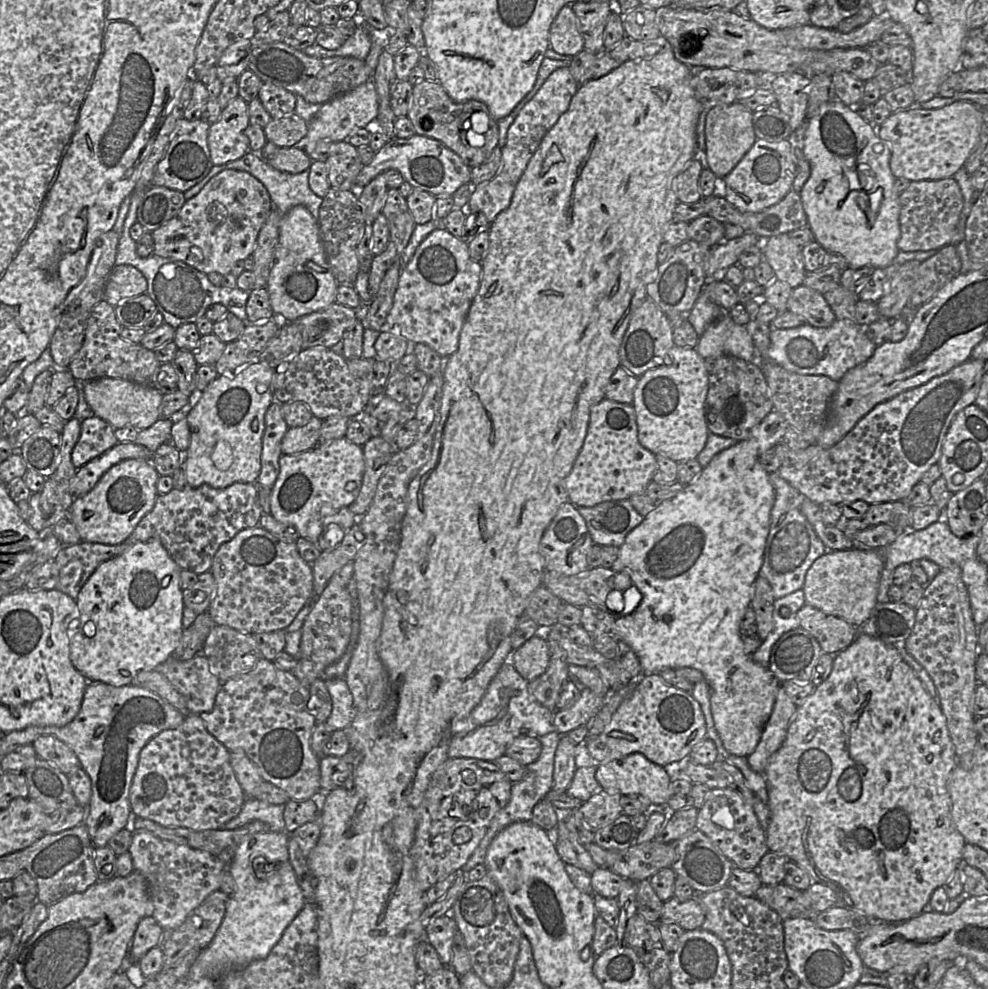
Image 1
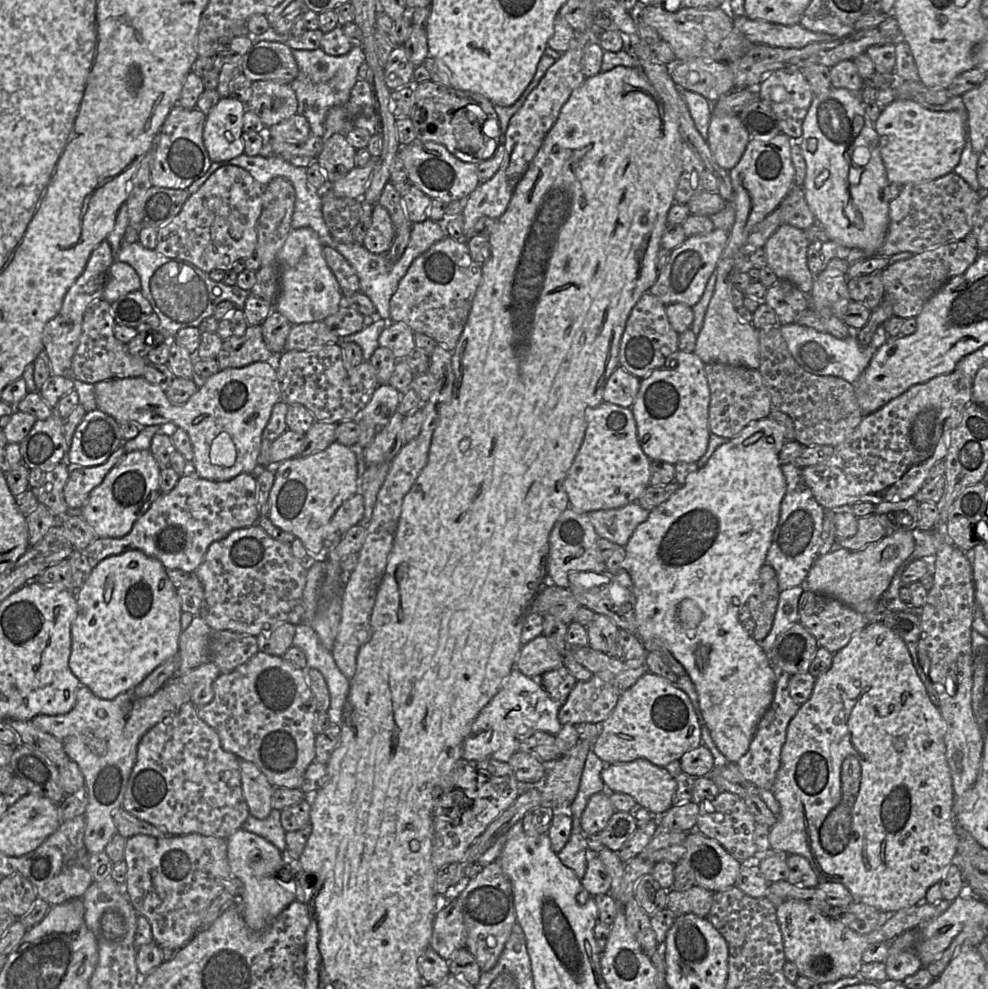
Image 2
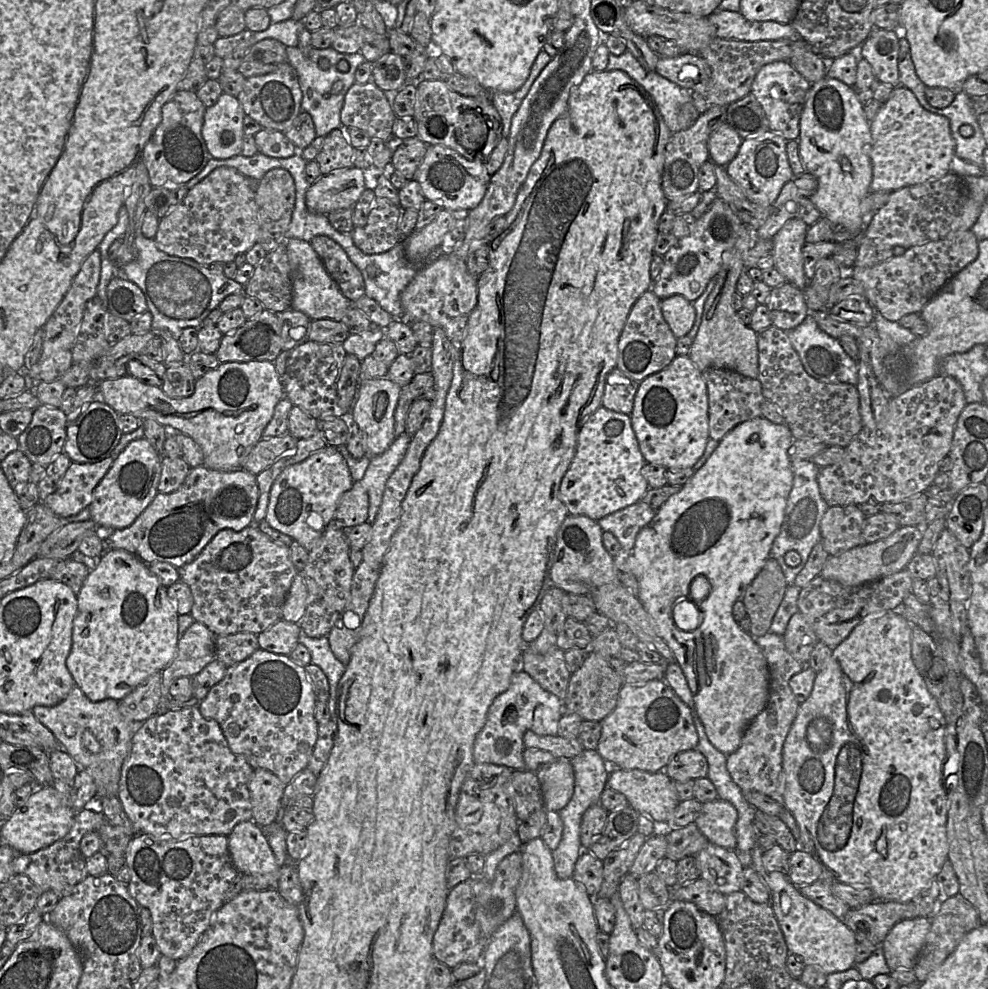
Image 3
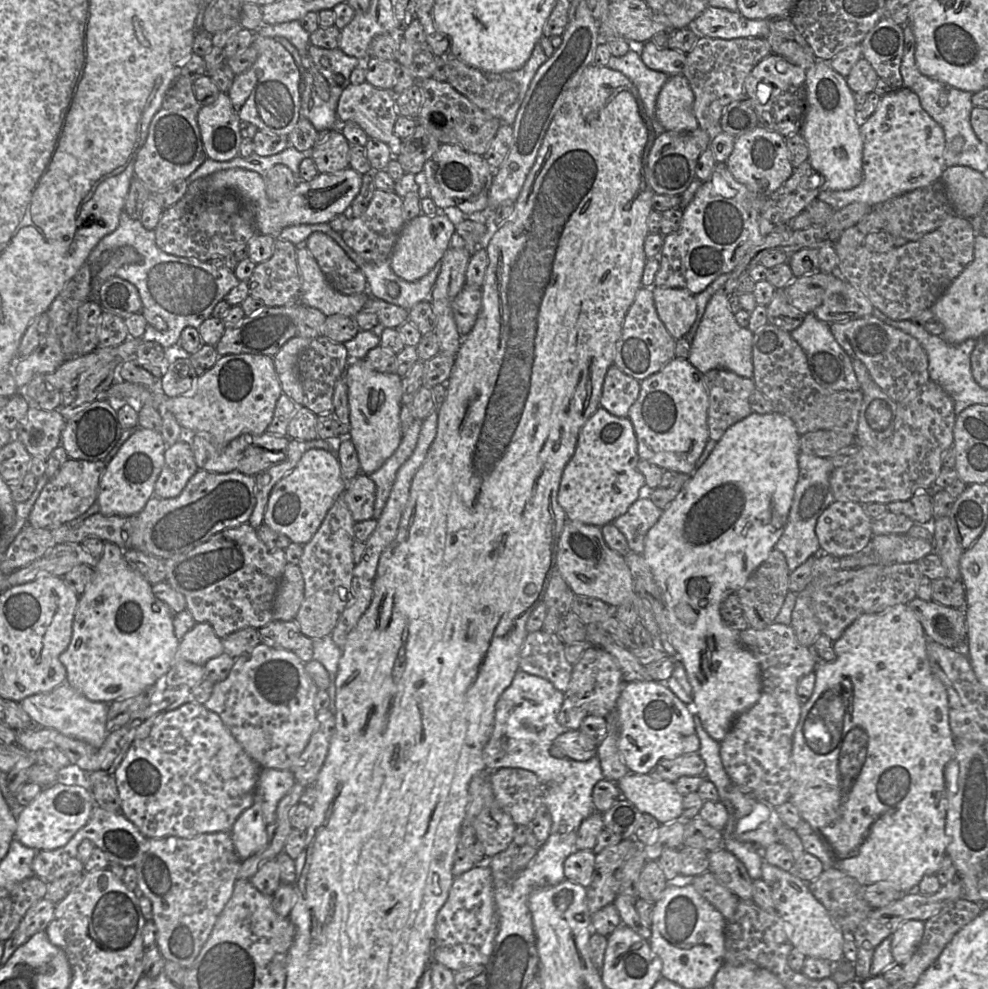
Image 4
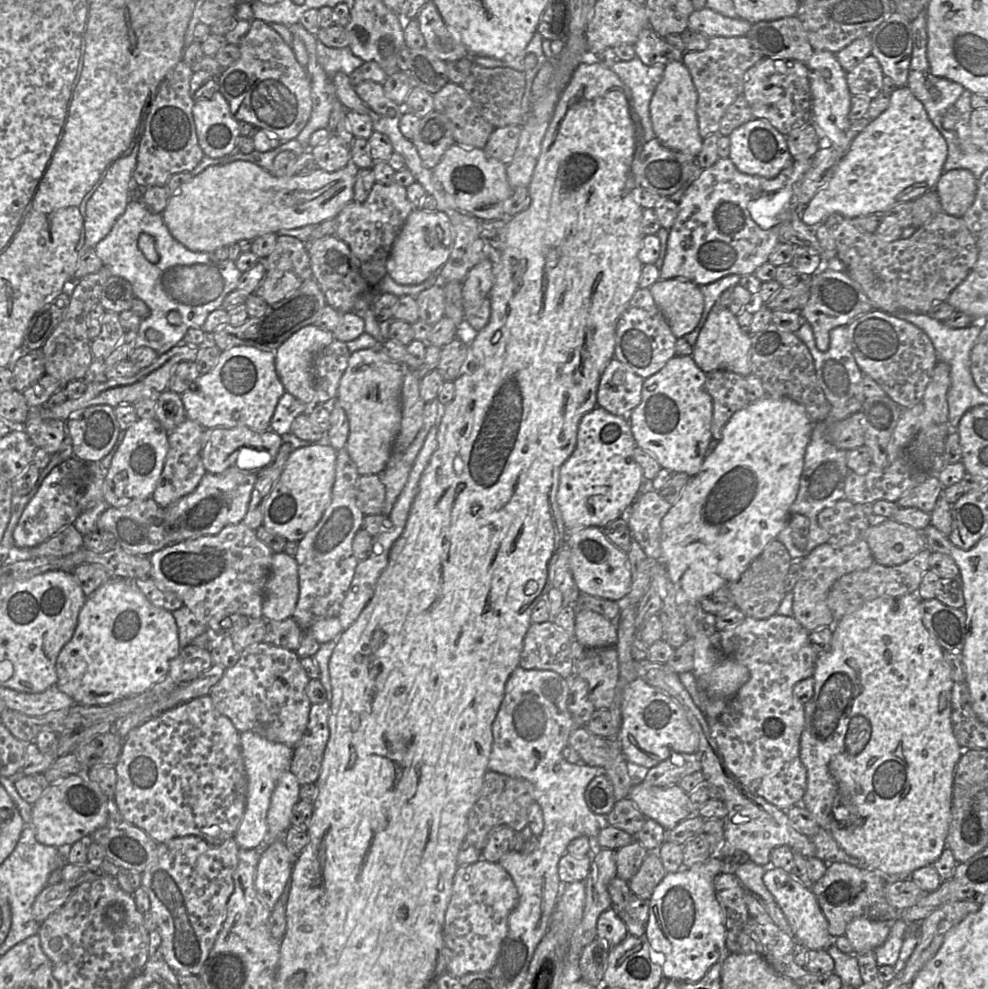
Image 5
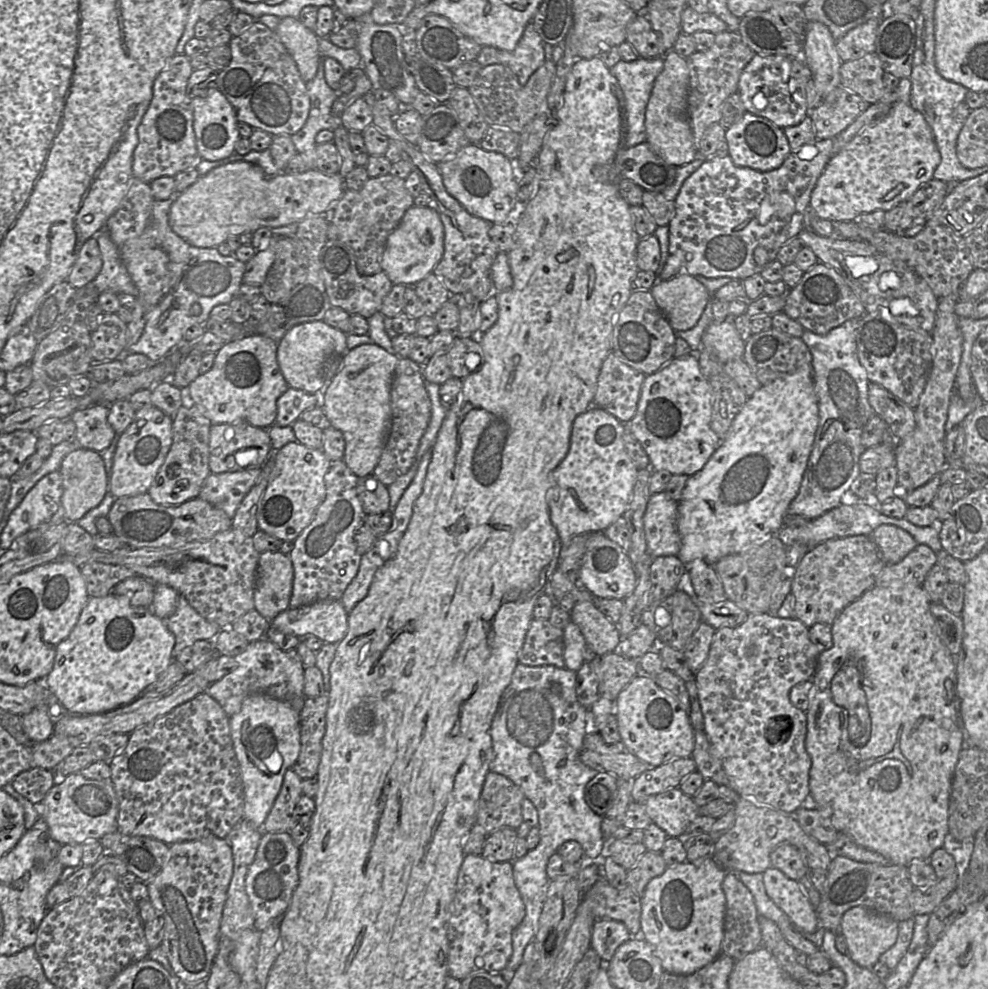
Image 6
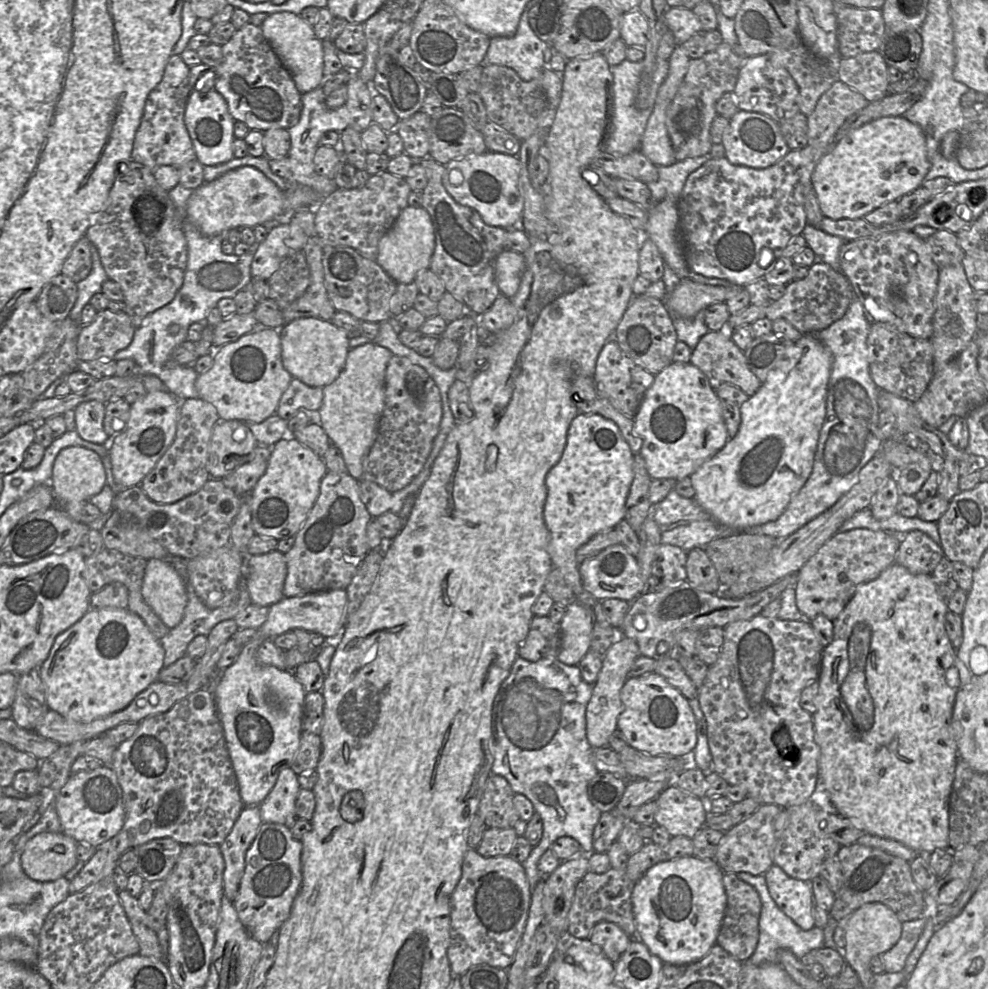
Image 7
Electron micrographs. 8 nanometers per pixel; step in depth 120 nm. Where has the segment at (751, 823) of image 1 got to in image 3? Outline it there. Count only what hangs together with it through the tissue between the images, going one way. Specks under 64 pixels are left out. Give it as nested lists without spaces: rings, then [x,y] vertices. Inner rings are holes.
[[[715,799],[702,803],[695,824],[710,843],[736,849],[737,809],[728,801]]]

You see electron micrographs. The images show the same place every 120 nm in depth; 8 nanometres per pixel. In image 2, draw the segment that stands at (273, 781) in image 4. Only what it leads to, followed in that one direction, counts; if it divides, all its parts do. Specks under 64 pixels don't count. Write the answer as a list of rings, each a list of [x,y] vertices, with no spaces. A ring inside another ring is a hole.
[[[240,760],[240,772],[242,791],[249,813],[258,819],[267,818],[272,810],[271,800],[275,787],[252,762]]]

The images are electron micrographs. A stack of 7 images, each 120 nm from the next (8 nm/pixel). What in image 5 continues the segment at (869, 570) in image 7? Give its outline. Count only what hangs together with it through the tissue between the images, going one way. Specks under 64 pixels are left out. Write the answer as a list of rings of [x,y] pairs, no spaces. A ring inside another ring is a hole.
[[[865,539],[852,545],[835,547],[824,543],[814,548],[801,560],[801,574],[793,592],[793,616],[809,632],[834,626],[834,618],[827,605],[828,593],[833,584],[843,575],[865,570],[875,562]]]

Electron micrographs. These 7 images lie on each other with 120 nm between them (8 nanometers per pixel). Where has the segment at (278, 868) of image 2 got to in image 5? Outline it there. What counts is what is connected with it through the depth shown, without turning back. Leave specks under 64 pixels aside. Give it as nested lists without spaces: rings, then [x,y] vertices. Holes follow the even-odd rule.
[[[246,731],[240,733],[241,751],[247,773],[246,805],[242,820],[234,834],[241,849],[263,849],[268,843],[267,812],[271,796],[280,775],[290,770],[294,749],[279,742],[272,742],[262,735]]]

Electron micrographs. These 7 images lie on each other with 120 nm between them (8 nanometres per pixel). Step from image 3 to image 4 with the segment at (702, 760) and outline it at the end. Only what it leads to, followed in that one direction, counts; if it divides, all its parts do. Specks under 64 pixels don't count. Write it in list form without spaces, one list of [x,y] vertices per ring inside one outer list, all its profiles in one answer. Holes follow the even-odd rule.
[[[698,753],[661,760],[651,772],[656,777],[675,783],[683,776],[704,776],[705,762]]]

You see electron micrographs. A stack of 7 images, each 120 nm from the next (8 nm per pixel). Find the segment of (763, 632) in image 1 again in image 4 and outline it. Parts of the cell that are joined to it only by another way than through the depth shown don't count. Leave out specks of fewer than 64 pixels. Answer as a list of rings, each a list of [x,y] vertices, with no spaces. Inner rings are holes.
[[[774,548],[767,559],[751,574],[745,585],[736,592],[742,605],[742,615],[746,617],[750,627],[761,630],[775,623],[789,591],[789,578],[790,570],[785,555]]]

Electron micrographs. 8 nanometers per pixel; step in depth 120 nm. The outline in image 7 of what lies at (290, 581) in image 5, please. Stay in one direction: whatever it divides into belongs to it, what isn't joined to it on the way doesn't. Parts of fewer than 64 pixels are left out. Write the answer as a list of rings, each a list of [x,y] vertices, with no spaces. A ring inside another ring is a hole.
[[[277,550],[248,556],[245,561],[246,587],[253,604],[270,607],[279,602],[287,575],[285,555]]]

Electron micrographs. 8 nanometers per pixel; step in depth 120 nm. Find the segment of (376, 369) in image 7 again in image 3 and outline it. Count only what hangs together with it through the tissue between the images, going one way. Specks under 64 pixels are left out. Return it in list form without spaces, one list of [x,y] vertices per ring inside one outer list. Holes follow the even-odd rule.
[[[389,377],[364,381],[359,384],[349,421],[364,435],[365,454],[372,458],[386,451],[395,440],[394,413],[401,387]]]

